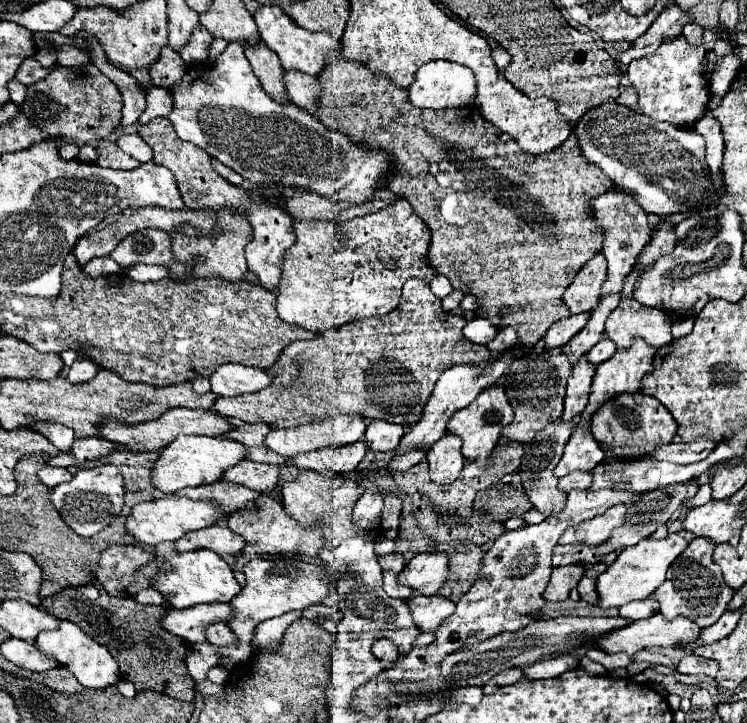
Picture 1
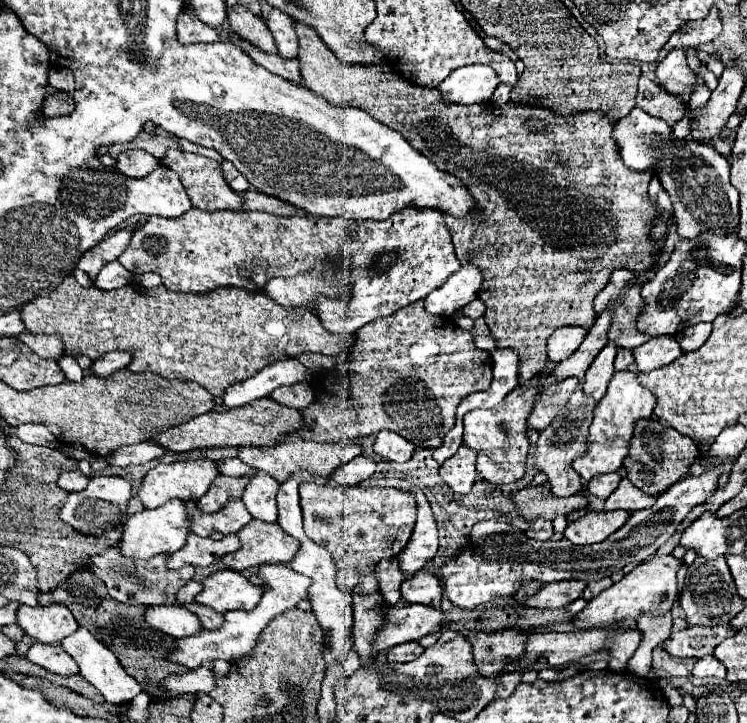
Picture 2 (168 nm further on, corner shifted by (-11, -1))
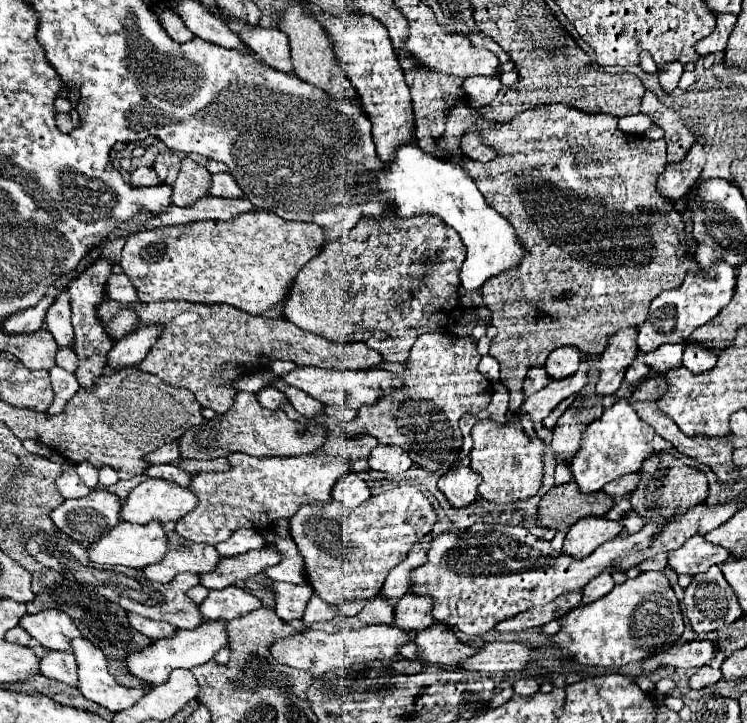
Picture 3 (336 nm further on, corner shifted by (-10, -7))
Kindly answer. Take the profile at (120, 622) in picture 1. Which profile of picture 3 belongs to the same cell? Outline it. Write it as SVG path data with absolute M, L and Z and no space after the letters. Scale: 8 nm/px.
M62 579L50 587L46 587L46 591L38 593L28 605L26 611L32 613L40 613L44 609L60 609L64 613L68 613L72 617L72 621L76 623L76 627L82 631L82 637L90 639L96 647L100 647L106 653L108 659L108 671L114 675L114 679L124 685L124 687L142 687L142 681L138 681L134 675L130 675L130 671L126 669L126 655L130 651L138 651L148 647L152 641L144 635L140 635L138 631L134 631L126 619L126 611L122 611L122 607L106 601L102 595L96 595L92 591L88 591L84 585L76 583L76 581L68 581Z

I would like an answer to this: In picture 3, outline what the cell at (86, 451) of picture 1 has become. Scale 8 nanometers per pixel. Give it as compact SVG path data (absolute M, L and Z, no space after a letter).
M172 441L164 447L160 447L158 451L154 451L154 455L146 455L148 463L176 463L180 459L180 445L178 441Z

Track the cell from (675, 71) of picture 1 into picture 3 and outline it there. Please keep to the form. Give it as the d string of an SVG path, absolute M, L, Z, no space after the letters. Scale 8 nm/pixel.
M678 61L662 65L662 69L660 69L660 73L658 73L658 81L660 81L662 89L664 89L666 93L674 91L674 89L678 87L678 81L680 81L682 73L684 73L684 67L682 67L682 63L678 63Z

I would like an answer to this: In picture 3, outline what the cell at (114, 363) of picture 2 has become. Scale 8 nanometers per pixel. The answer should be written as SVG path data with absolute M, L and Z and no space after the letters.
M150 325L150 327L140 327L134 333L122 337L120 341L114 343L114 347L108 353L108 367L124 369L140 363L146 357L146 353L154 347L160 335L162 335L162 327Z

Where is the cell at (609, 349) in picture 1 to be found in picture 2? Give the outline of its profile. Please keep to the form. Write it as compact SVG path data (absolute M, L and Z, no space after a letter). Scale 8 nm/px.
M619 349L615 357L615 371L625 371L633 363L633 353L627 349Z

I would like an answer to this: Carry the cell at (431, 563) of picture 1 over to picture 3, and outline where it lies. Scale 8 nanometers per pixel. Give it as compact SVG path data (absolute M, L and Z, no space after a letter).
M406 593L394 609L394 625L406 633L418 633L434 623L432 599Z

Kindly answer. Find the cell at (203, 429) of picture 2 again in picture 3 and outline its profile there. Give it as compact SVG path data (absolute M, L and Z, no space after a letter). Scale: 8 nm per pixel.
M236 393L234 405L230 411L216 415L210 421L188 429L180 437L180 451L184 459L218 459L228 457L230 453L248 453L256 457L294 457L310 455L322 449L326 439L326 429L320 425L298 423L286 417L284 411L264 409L254 393Z

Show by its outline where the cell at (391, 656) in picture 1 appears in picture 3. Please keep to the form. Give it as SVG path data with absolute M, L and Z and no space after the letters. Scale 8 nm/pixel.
M400 659L400 661L394 661L392 663L394 671L396 673L418 673L422 671L422 661L408 661L408 659Z

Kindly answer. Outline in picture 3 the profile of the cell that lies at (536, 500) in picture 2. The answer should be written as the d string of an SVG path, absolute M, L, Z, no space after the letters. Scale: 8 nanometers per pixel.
M574 481L552 487L540 501L538 525L566 531L582 517L604 517L614 507L612 497L606 493L582 493Z

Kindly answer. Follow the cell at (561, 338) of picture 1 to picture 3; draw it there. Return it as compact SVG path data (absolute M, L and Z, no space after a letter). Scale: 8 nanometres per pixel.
M562 347L550 353L550 357L546 359L546 373L550 379L558 381L558 379L566 379L570 375L574 375L578 371L580 365L580 357L582 353L574 347Z

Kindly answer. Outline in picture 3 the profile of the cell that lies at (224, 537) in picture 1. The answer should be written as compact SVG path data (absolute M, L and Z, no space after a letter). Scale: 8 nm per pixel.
M164 527L168 535L168 551L164 559L156 565L144 567L142 573L146 579L156 581L156 583L168 583L172 581L178 573L210 573L220 561L220 555L214 547L206 547L204 543L192 543L184 537L180 537L174 529Z

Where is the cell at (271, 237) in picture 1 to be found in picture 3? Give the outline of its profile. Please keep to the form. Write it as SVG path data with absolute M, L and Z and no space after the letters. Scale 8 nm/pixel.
M190 157L182 159L180 175L172 187L172 203L178 207L190 207L196 199L208 195L210 173Z

